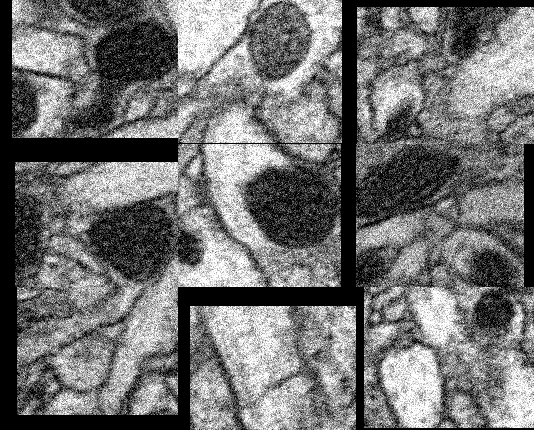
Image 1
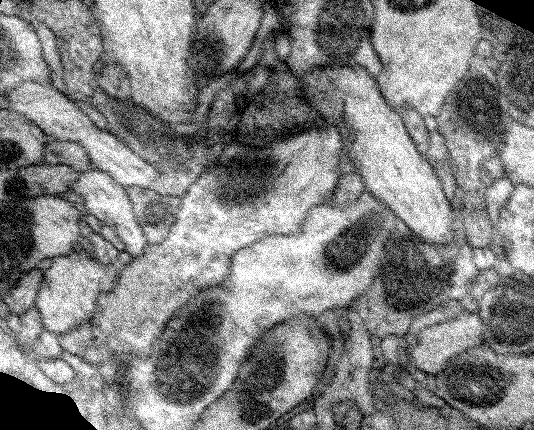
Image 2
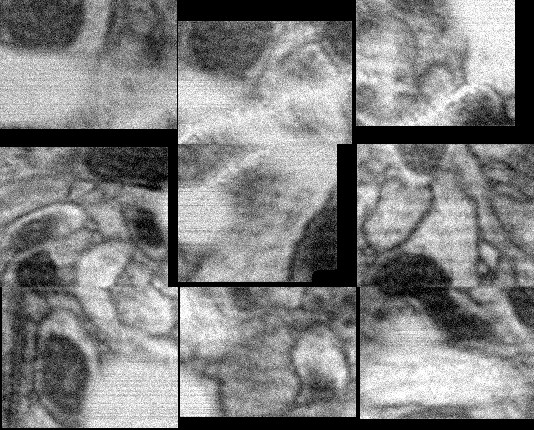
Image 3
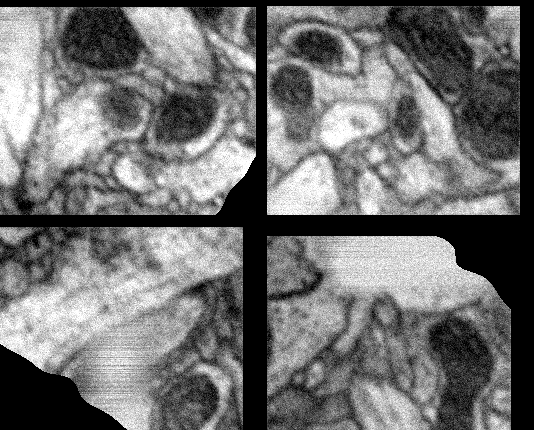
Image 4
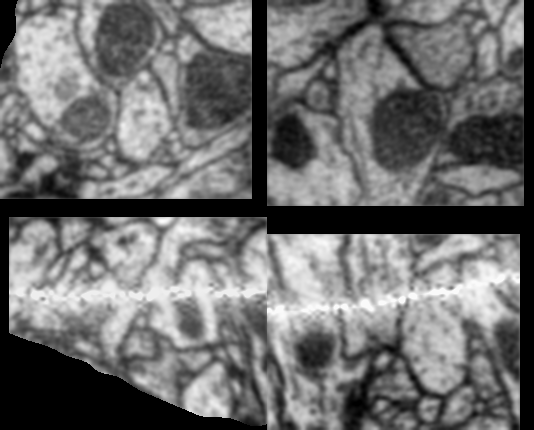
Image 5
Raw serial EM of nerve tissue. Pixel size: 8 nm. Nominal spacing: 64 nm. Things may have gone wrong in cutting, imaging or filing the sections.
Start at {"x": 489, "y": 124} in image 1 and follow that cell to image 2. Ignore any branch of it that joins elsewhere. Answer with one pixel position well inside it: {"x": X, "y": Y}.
{"x": 112, "y": 80}

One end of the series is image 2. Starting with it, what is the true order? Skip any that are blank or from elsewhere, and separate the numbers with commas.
2, 5, 1, 3, 4

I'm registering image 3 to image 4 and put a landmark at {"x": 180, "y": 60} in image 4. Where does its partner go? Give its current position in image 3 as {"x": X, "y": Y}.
{"x": 504, "y": 390}

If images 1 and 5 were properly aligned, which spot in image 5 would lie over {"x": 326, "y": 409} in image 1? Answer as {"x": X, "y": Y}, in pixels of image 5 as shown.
{"x": 341, "y": 346}

